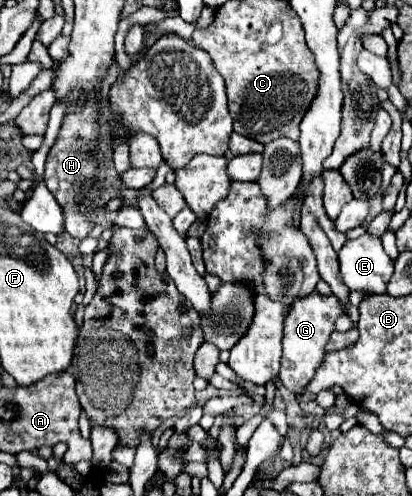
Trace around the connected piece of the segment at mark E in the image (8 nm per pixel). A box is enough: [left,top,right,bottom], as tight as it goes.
[339,234,393,294]

